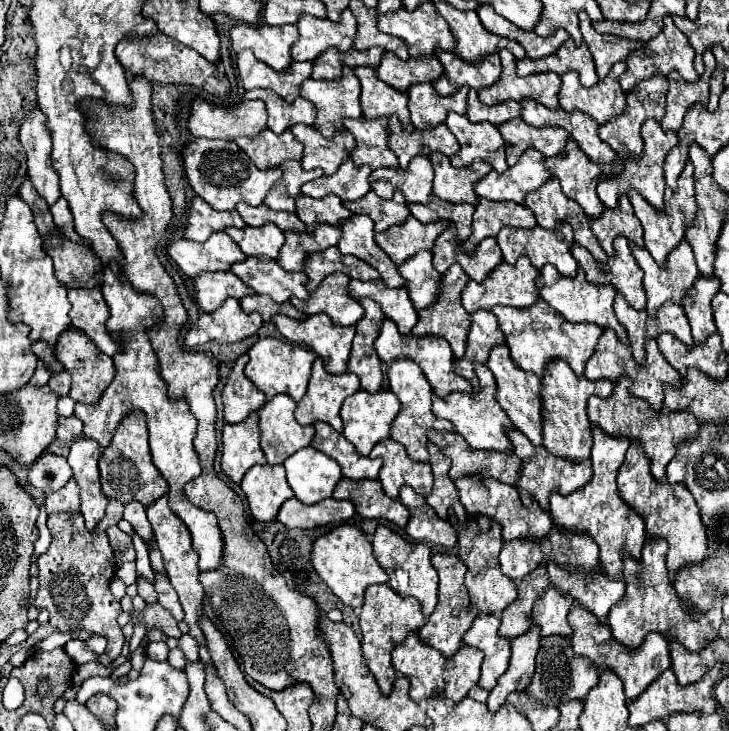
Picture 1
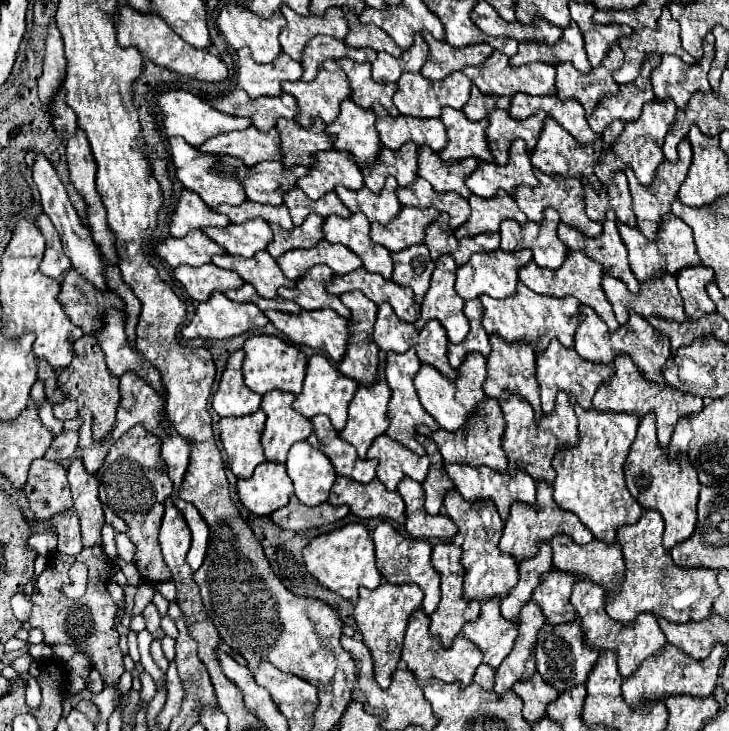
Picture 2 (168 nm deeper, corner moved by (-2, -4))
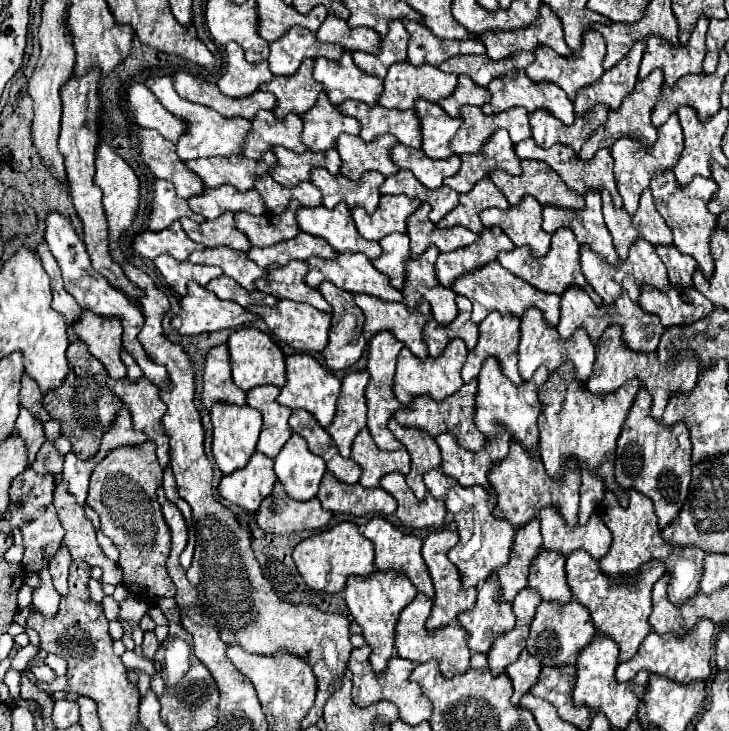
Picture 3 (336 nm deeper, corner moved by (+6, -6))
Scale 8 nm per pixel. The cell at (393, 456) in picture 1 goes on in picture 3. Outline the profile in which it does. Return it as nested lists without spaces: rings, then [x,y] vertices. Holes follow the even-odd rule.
[[[368,429],[360,431],[360,435],[356,435],[350,457],[362,467],[362,475],[358,481],[362,487],[378,487],[380,477],[384,477],[386,473],[398,471],[398,473],[406,475],[410,471],[408,451],[406,449],[380,451],[376,447],[376,443],[372,441],[372,435]]]

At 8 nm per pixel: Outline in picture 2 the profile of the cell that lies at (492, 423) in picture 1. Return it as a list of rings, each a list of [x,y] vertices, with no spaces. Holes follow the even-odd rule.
[[[470,353],[460,365],[456,381],[448,381],[430,365],[422,365],[418,375],[414,377],[414,387],[418,391],[422,407],[438,421],[442,429],[454,433],[456,429],[464,429],[468,419],[476,415],[476,411],[480,409],[480,403],[486,399],[486,393],[482,387],[484,381],[486,381],[486,359],[480,353]]]

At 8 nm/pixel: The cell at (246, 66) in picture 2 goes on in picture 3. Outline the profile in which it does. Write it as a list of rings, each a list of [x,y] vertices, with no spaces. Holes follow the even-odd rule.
[[[238,43],[226,45],[228,53],[228,65],[226,73],[218,79],[218,89],[228,97],[244,97],[258,91],[260,83],[268,83],[274,75],[268,69],[268,61],[248,63],[244,59],[242,47]]]

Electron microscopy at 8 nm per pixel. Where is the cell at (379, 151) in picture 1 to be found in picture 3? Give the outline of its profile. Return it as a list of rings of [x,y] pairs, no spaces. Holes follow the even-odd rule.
[[[320,93],[316,107],[312,111],[306,111],[300,115],[304,121],[304,129],[300,133],[300,141],[310,151],[326,151],[332,149],[340,133],[358,135],[360,123],[356,123],[354,117],[342,115],[324,93]]]

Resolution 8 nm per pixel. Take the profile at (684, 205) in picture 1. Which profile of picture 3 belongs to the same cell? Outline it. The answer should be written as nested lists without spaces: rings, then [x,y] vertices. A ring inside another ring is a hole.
[[[672,113],[668,117],[668,121],[658,127],[658,139],[652,147],[644,147],[642,143],[636,143],[636,139],[618,139],[614,145],[612,145],[612,157],[614,157],[614,177],[616,177],[616,183],[618,183],[618,191],[624,199],[624,209],[632,215],[638,207],[638,199],[640,199],[640,193],[650,185],[650,179],[660,173],[660,171],[666,171],[666,169],[672,169],[680,157],[680,151],[684,147],[684,139],[682,139],[682,127],[680,127],[680,121],[678,121],[678,115]]]

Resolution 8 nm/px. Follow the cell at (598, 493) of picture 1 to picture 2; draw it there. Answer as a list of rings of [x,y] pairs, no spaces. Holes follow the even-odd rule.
[[[574,397],[570,401],[578,417],[580,441],[576,447],[560,451],[552,463],[556,469],[556,481],[552,485],[554,501],[562,509],[576,513],[598,541],[616,543],[618,527],[632,525],[642,517],[642,507],[628,493],[622,473],[628,449],[636,439],[640,419],[628,413],[602,413],[596,409],[584,411]]]

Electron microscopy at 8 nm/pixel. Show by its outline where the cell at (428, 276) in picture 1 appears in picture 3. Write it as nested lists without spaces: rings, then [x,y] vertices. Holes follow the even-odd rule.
[[[392,233],[386,235],[384,239],[378,241],[382,247],[382,255],[380,259],[372,259],[372,265],[390,277],[392,287],[402,289],[406,271],[404,271],[404,263],[410,259],[410,247],[408,247],[408,235],[404,233]]]

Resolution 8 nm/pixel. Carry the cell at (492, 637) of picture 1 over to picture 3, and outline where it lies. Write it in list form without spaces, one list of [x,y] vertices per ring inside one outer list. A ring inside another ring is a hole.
[[[496,575],[484,581],[478,589],[476,605],[470,611],[460,613],[458,621],[470,633],[468,645],[474,653],[488,653],[494,637],[512,629],[514,611],[510,603],[500,599],[500,583]]]

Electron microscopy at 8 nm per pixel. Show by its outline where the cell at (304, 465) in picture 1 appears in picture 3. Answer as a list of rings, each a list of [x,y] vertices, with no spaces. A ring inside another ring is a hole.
[[[294,433],[282,451],[274,457],[274,471],[276,477],[284,483],[288,495],[298,501],[308,501],[318,493],[326,463],[308,449],[300,435]]]

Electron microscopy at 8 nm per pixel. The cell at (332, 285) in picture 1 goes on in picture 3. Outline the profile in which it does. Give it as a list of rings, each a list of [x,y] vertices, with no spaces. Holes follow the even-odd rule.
[[[292,261],[292,263],[288,263],[288,267],[268,269],[268,279],[256,279],[256,289],[272,295],[276,299],[310,303],[312,307],[330,313],[332,307],[324,301],[320,291],[312,289],[304,283],[306,273],[308,273],[306,261]]]

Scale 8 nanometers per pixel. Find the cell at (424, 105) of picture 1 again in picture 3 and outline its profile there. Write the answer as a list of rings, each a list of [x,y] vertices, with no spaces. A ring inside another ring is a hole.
[[[404,61],[404,63],[394,63],[388,69],[388,75],[384,77],[384,91],[378,99],[378,105],[386,107],[386,109],[414,109],[414,101],[416,99],[428,99],[432,103],[438,103],[438,99],[452,95],[452,91],[456,89],[456,81],[458,77],[454,73],[442,73],[438,67],[432,67],[428,63],[420,65],[420,67],[412,67],[412,63]]]

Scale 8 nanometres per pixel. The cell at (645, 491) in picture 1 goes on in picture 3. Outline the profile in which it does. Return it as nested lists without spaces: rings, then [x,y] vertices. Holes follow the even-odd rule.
[[[644,387],[636,395],[636,403],[632,403],[632,411],[628,411],[628,419],[624,423],[624,431],[618,437],[616,449],[616,481],[624,489],[636,489],[652,499],[654,511],[658,517],[660,529],[672,523],[678,517],[678,511],[688,495],[690,485],[690,435],[684,423],[676,427],[664,427],[662,421],[656,423],[650,415],[650,395]]]

